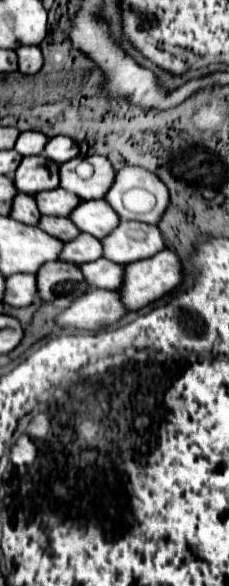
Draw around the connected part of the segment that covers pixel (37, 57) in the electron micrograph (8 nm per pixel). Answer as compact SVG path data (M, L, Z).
M18 47L18 69L24 75L34 75L44 65L44 57L40 55L38 47Z

